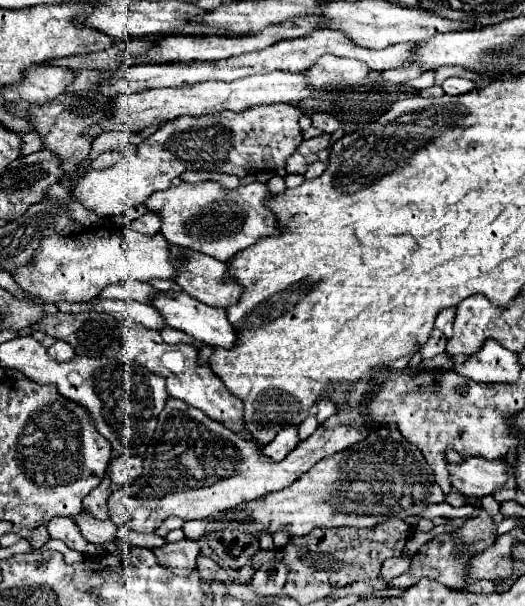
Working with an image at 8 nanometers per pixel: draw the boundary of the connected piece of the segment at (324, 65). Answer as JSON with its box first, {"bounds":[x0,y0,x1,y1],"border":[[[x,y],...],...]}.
{"bounds":[306,55,368,89],"border":[[[324,55],[308,67],[306,77],[312,89],[324,89],[324,85],[358,85],[368,75],[368,67],[356,59]]]}

